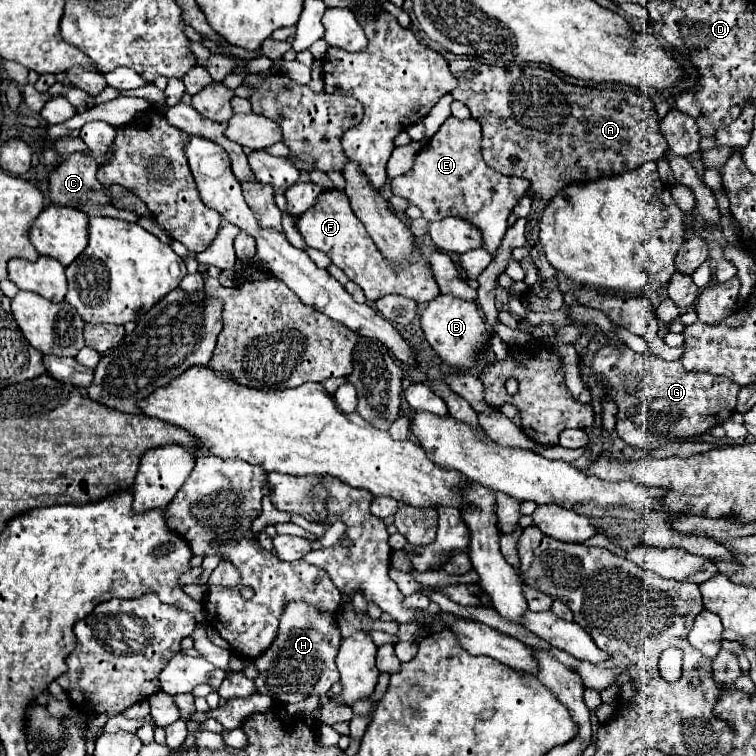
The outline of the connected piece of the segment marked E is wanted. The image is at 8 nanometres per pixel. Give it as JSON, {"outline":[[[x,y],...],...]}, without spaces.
{"outline":[[[450,116],[430,142],[418,152],[414,168],[398,178],[392,178],[392,194],[410,200],[422,210],[428,222],[447,216],[458,216],[482,230],[484,244],[490,254],[496,254],[500,240],[508,228],[508,216],[522,196],[526,196],[530,182],[524,178],[502,176],[482,160],[482,130],[474,118],[458,120]]]}

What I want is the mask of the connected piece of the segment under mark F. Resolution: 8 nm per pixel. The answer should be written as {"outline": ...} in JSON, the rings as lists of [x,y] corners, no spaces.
{"outline":[[[340,190],[322,192],[318,196],[318,202],[308,210],[308,214],[302,214],[296,218],[296,226],[310,248],[326,252],[332,258],[332,262],[340,270],[344,270],[352,282],[356,282],[362,288],[366,300],[374,302],[388,294],[400,294],[422,304],[422,302],[430,302],[434,296],[440,294],[438,284],[432,276],[432,270],[420,246],[414,244],[414,254],[410,254],[410,262],[406,262],[406,270],[394,270],[394,266],[386,262],[382,252],[368,236],[364,224],[354,216],[346,194]]]}

